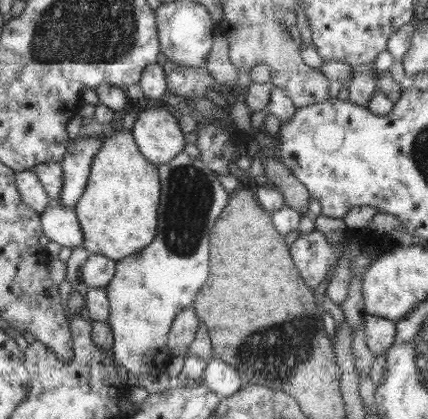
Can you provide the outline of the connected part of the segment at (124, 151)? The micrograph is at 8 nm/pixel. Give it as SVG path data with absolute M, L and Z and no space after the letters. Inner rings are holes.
M111 131L103 136L85 191L73 209L84 233L82 246L89 255L104 255L118 262L153 241L160 209L159 173L157 165L143 157L130 131Z

